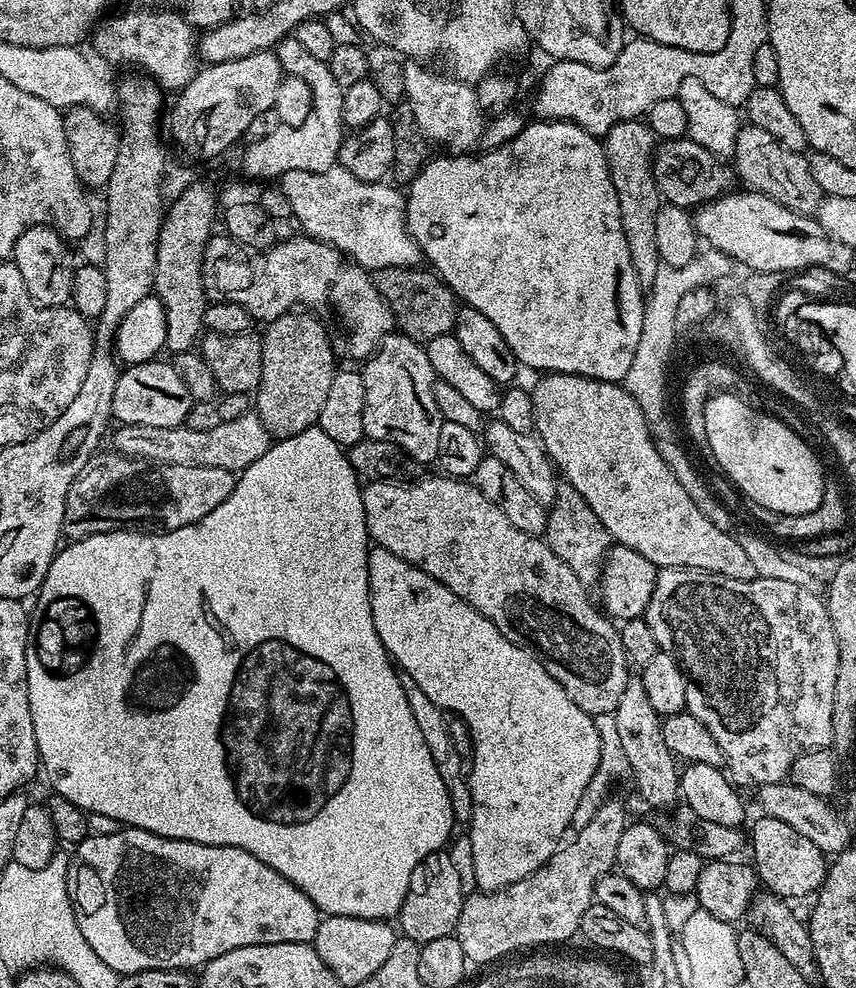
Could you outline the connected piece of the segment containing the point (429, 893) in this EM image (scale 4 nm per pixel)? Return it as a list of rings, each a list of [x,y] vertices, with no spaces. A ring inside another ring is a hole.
[[[444,850],[431,852],[418,866],[414,866],[406,898],[400,907],[399,931],[419,945],[434,942],[434,938],[453,935],[458,926],[458,918],[462,914],[466,889],[460,881],[460,872],[456,869],[455,862],[446,853]]]

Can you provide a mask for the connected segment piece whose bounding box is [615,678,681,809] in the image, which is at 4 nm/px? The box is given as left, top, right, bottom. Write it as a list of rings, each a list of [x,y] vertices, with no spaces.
[[[630,678],[626,682],[626,690],[618,700],[615,715],[619,738],[623,750],[626,750],[626,758],[629,759],[629,773],[631,778],[636,779],[636,788],[640,791],[641,798],[652,808],[671,809],[680,796],[681,769],[672,752],[666,750],[660,729],[662,718],[656,713],[654,706],[650,706],[650,698],[639,678]]]

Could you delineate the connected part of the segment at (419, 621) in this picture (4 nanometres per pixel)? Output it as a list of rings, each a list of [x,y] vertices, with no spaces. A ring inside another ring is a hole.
[[[379,546],[373,547],[368,554],[368,597],[374,614],[374,630],[378,630],[382,646],[398,665],[399,671],[407,679],[418,682],[422,694],[426,694],[426,698],[430,698],[430,702],[444,709],[445,713],[453,717],[461,716],[472,731],[472,760],[470,756],[468,772],[468,785],[472,795],[472,818],[467,828],[469,827],[468,844],[472,847],[472,872],[476,875],[475,887],[482,892],[497,892],[500,888],[506,888],[534,874],[534,870],[541,868],[555,854],[557,848],[561,847],[565,839],[564,831],[568,832],[572,827],[571,819],[574,817],[578,802],[583,798],[583,792],[590,785],[595,772],[599,770],[600,744],[593,717],[578,706],[574,706],[566,690],[562,690],[562,686],[545,670],[542,662],[538,662],[538,658],[522,650],[522,646],[507,640],[486,617],[478,614],[478,610],[474,610],[465,600],[458,598],[458,594],[449,590],[441,580],[435,580],[430,574],[410,566],[410,562],[390,554],[390,550]]]

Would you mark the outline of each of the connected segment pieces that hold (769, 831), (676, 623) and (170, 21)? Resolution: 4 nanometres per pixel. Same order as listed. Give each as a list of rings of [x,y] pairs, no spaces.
[[[757,815],[757,820],[752,824],[750,832],[750,848],[752,844],[751,863],[756,869],[756,879],[769,893],[780,897],[787,902],[795,902],[803,896],[811,897],[819,892],[828,873],[829,861],[826,853],[818,850],[810,838],[798,834],[786,822],[778,822],[778,818]]]
[[[662,568],[657,571],[654,594],[646,613],[654,642],[661,652],[669,652],[680,662],[684,675],[688,677],[686,686],[687,712],[694,714],[718,742],[726,761],[727,771],[737,785],[753,784],[757,789],[771,784],[783,784],[789,779],[792,764],[804,752],[819,748],[832,748],[834,734],[834,681],[838,679],[838,642],[834,638],[834,626],[830,622],[828,605],[808,588],[795,584],[791,578],[779,580],[757,575],[754,580],[726,578],[713,572],[699,572],[697,568]]]
[[[124,12],[113,20],[105,19],[94,32],[96,52],[112,64],[133,60],[140,67],[137,69],[147,73],[161,89],[185,88],[198,71],[198,60],[194,55],[193,25],[181,16],[171,16],[168,12]]]

